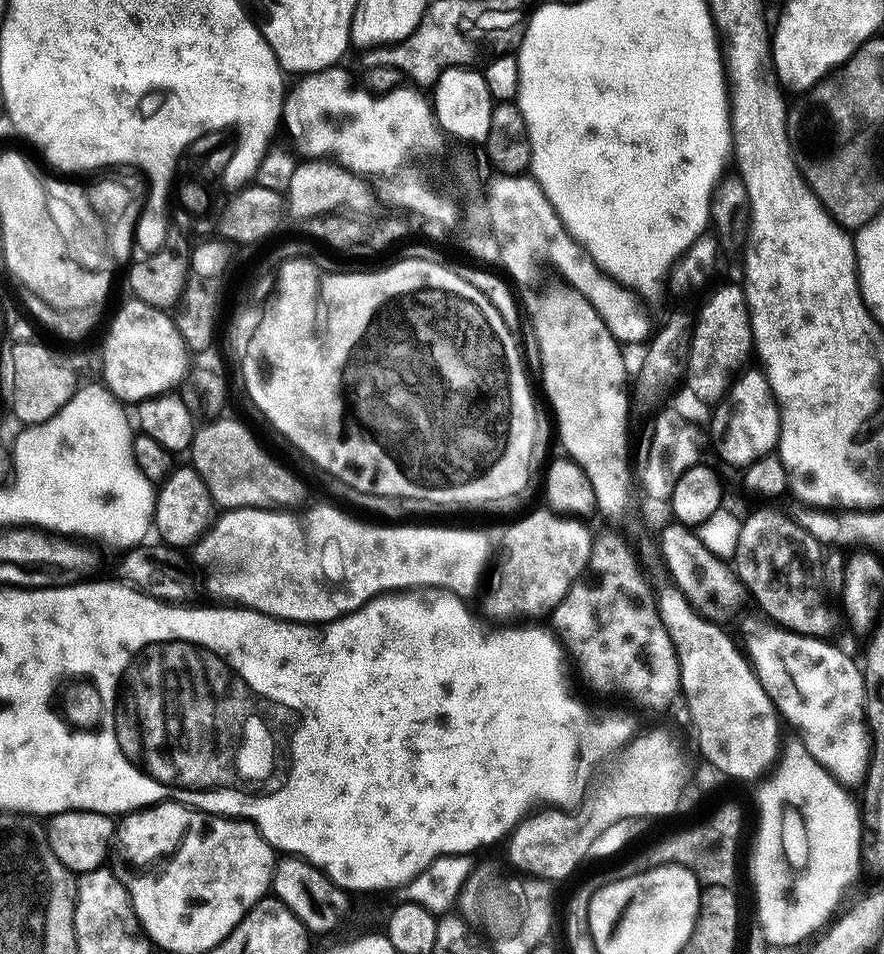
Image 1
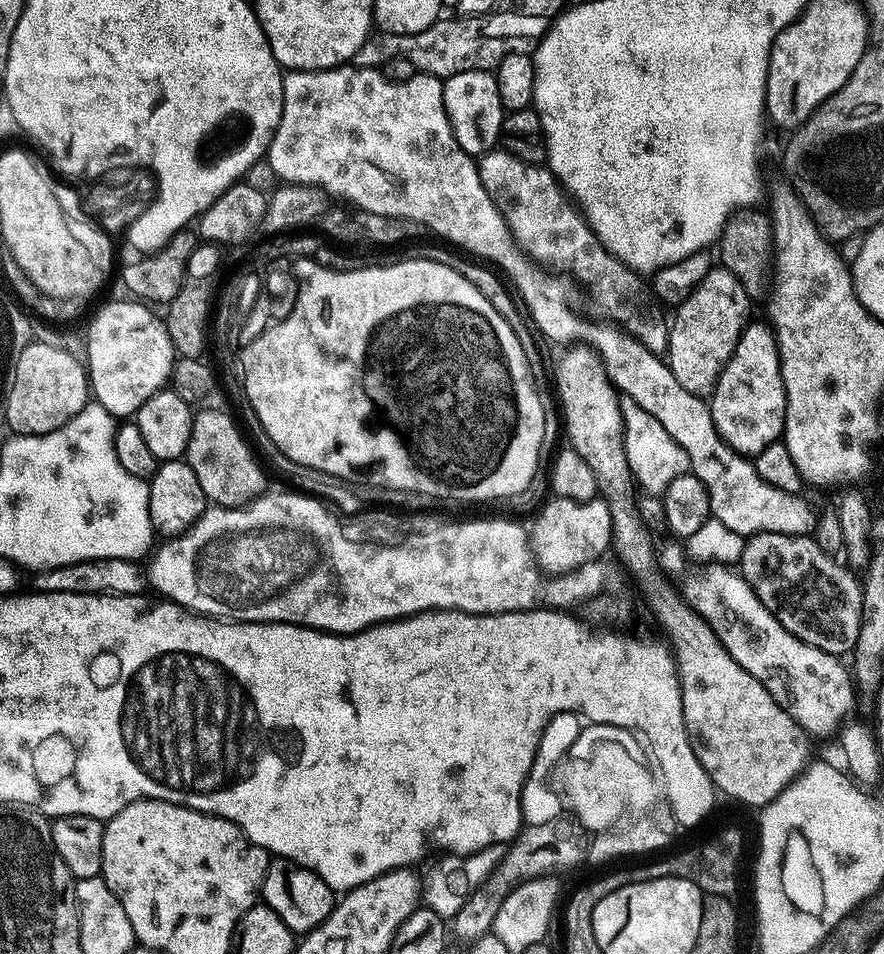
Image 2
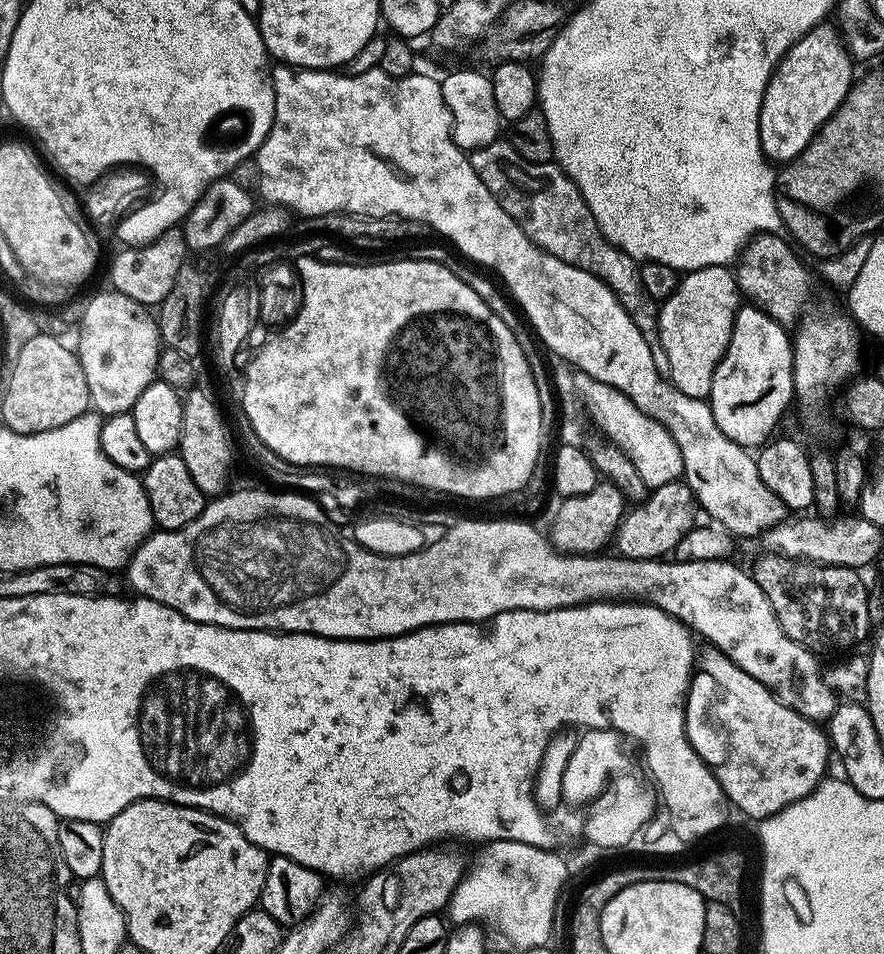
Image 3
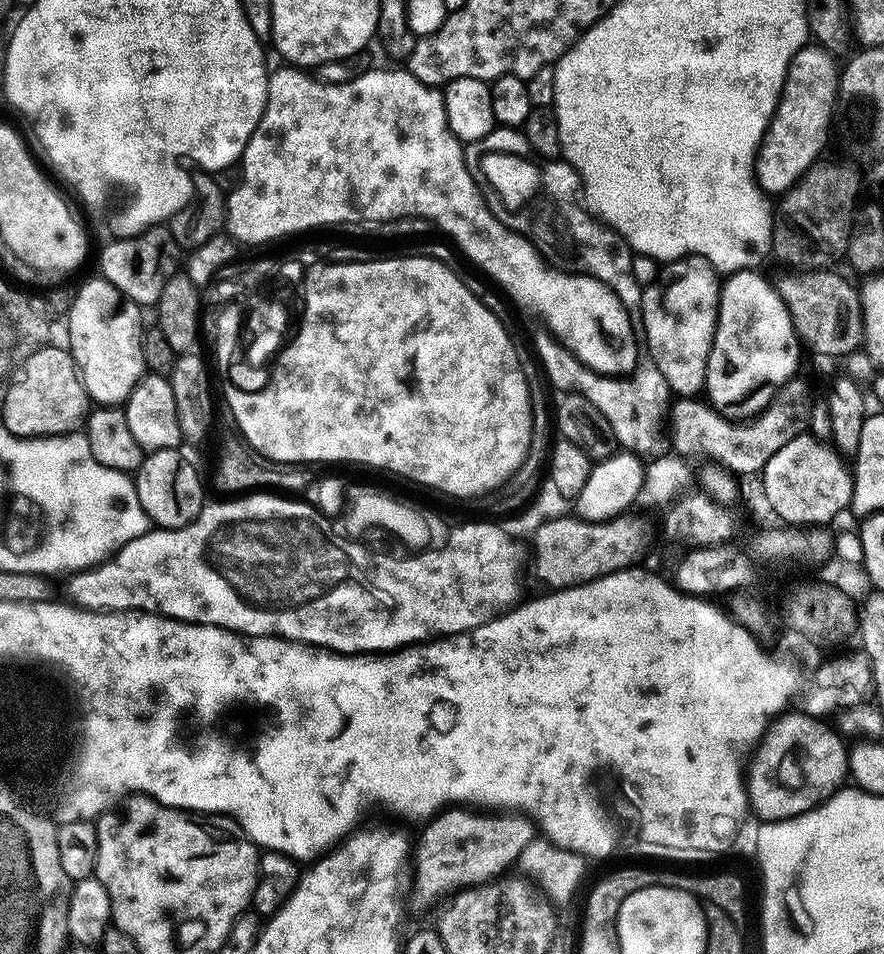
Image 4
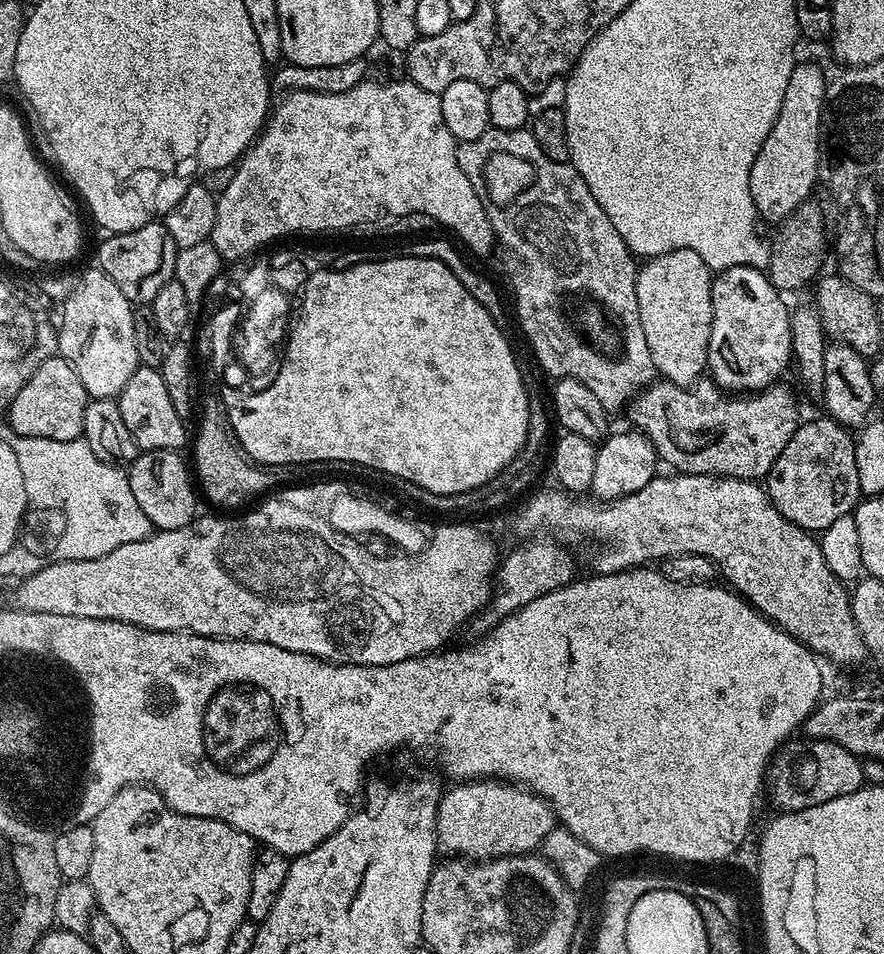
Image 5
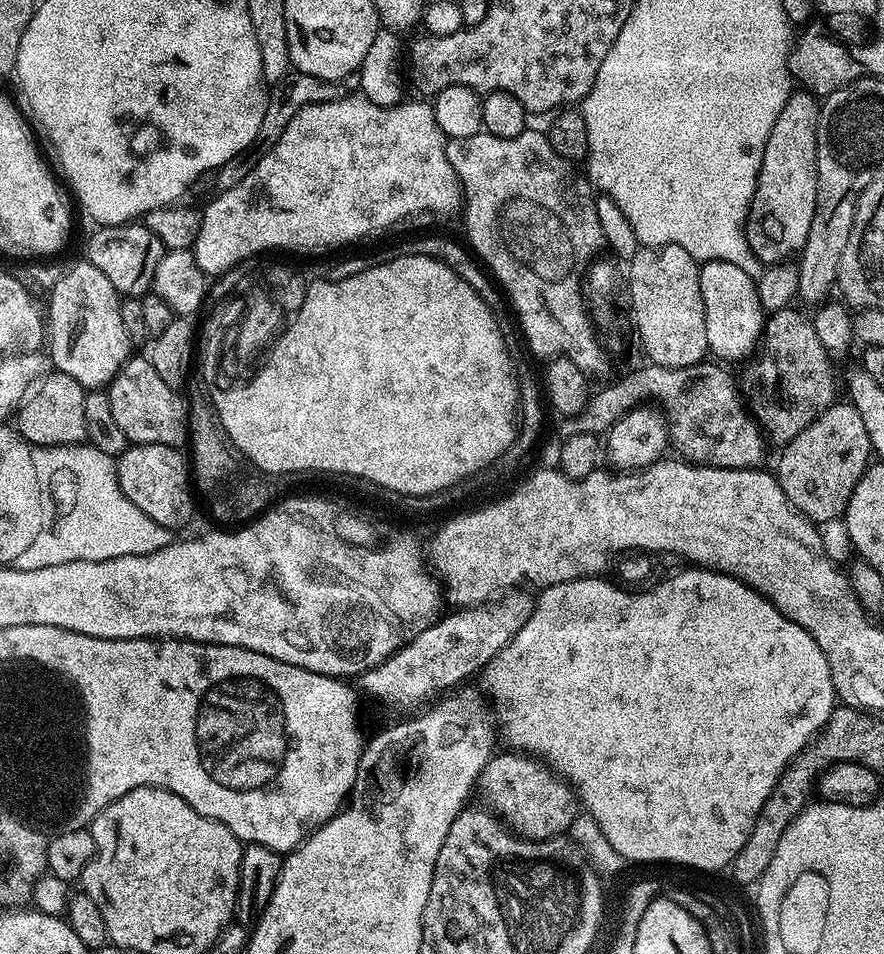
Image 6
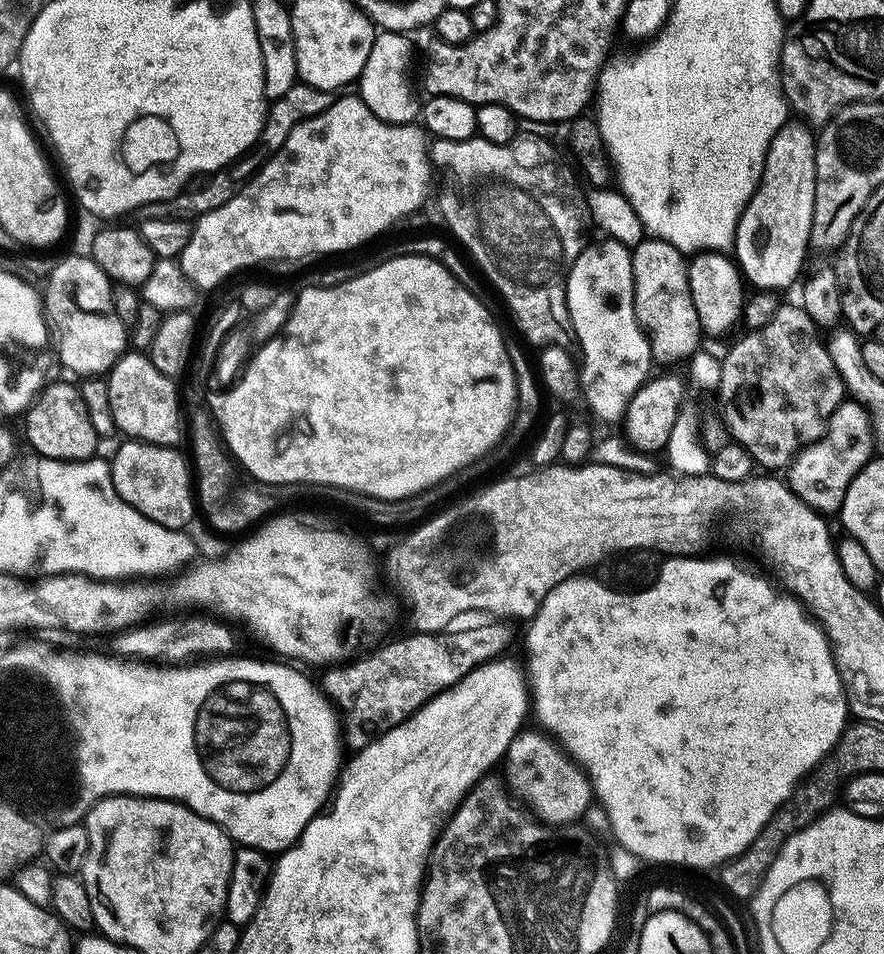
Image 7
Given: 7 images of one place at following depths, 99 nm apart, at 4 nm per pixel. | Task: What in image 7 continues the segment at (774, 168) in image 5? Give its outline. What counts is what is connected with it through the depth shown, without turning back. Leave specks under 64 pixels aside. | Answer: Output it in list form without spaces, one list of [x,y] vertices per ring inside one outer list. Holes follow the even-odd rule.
[[[789,119],[770,142],[760,185],[754,190],[736,227],[734,259],[753,289],[781,290],[801,279],[804,259],[810,253],[808,239],[814,218],[815,185],[816,136],[807,123]]]

